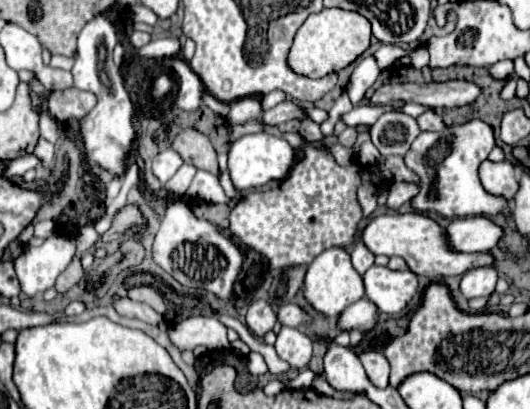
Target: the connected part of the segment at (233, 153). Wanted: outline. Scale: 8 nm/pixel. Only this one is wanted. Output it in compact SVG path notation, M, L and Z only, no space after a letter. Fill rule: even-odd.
M268 133L244 135L238 141L234 141L228 151L228 171L230 171L230 179L236 191L260 187L272 179L278 179L278 181L284 179L292 163L294 163L294 149L288 145L288 141L268 135Z

